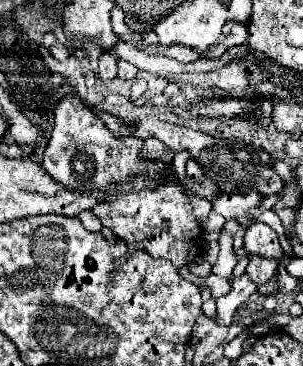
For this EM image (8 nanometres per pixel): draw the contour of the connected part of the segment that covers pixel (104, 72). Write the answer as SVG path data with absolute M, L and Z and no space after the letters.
M102 53L98 59L98 77L102 81L114 79L117 76L118 55L112 53Z

